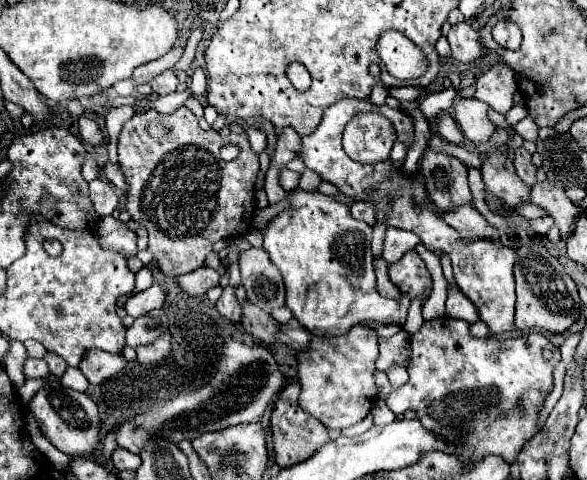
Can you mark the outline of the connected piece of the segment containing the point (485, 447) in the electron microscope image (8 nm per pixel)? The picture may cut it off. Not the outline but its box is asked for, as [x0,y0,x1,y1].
[384,316,560,464]

